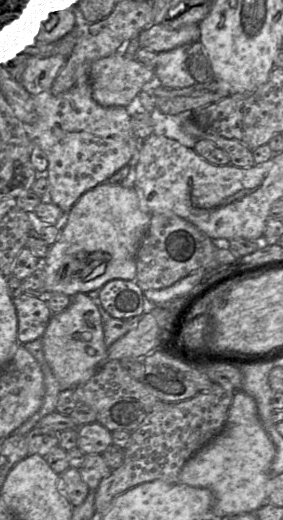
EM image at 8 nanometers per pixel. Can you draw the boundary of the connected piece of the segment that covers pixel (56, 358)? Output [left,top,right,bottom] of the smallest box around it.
[41,293,108,390]

